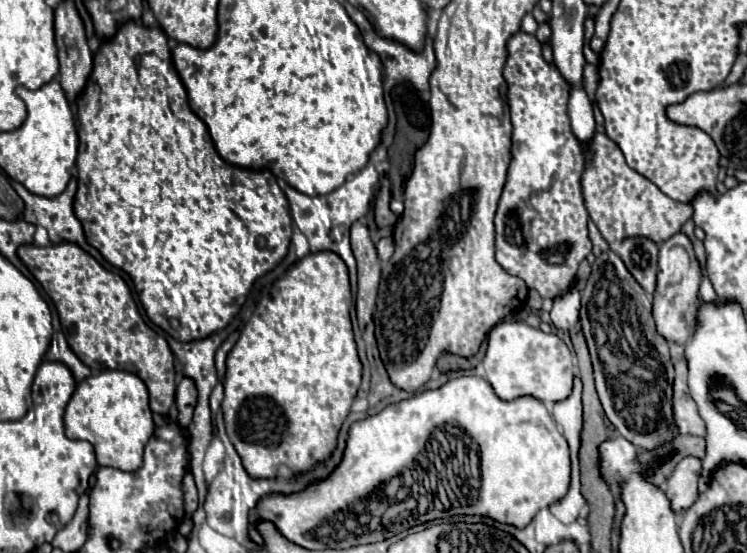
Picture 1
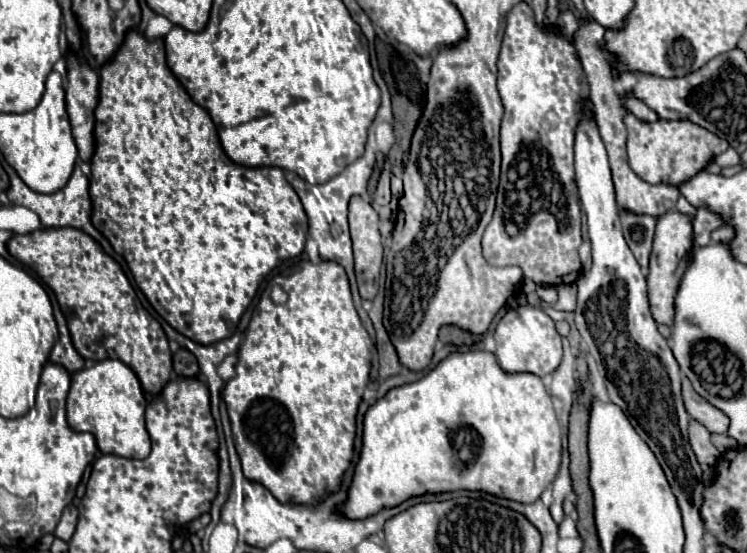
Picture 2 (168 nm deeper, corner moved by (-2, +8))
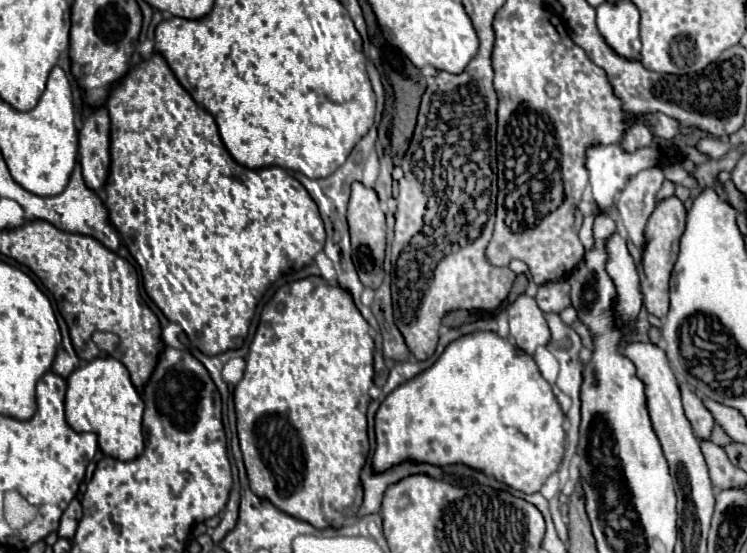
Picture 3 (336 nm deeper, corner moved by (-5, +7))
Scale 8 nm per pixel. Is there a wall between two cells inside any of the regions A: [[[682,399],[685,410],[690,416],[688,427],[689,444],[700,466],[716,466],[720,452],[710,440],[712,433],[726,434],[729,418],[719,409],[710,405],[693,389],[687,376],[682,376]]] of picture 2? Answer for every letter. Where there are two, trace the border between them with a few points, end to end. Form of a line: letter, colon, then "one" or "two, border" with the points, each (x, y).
A: two, border (690, 420), (696, 420), (711, 434)

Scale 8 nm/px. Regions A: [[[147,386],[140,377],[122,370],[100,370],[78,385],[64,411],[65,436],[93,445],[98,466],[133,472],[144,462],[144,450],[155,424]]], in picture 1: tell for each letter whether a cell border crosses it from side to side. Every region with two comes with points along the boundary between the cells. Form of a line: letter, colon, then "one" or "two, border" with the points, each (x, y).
A: one

